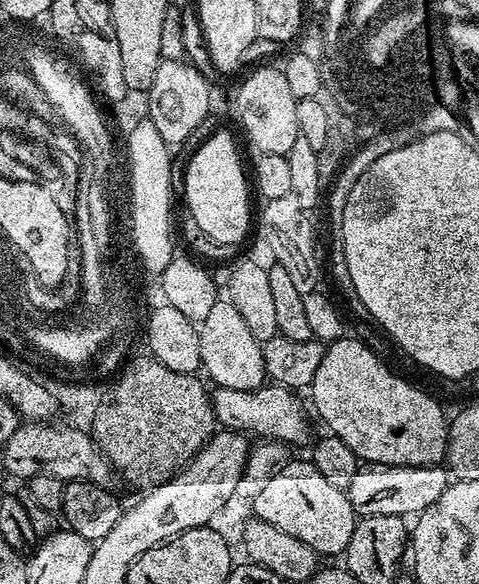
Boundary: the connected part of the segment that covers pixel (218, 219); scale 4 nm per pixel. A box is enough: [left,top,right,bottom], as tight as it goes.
[186,132,252,244]

